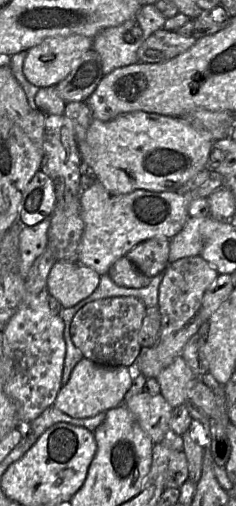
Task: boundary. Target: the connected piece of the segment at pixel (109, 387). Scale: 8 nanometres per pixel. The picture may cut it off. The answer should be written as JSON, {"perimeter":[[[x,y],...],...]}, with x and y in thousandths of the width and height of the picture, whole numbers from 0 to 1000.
{"perimeter":[[[352,706],[309,727],[288,755],[263,763],[229,802],[309,826],[373,826],[517,798],[564,753],[559,727],[411,719]]]}

